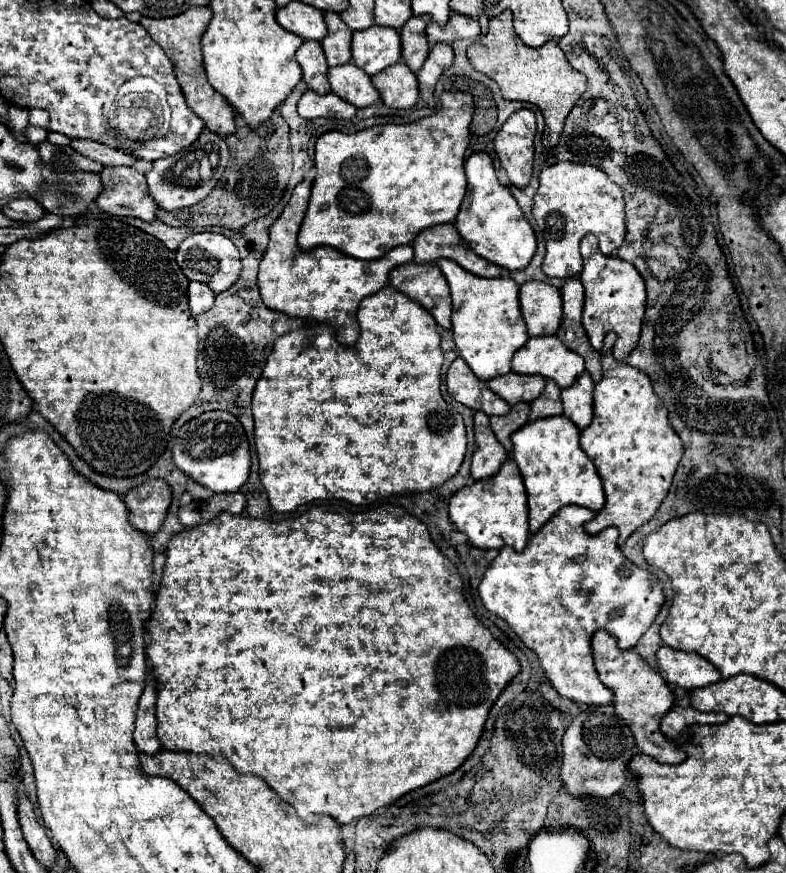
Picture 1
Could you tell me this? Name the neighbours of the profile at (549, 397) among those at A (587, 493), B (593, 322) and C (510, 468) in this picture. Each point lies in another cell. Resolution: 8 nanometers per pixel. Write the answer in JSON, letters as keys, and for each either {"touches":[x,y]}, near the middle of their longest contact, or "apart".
{"A":{"touches":[545,416]},"B":"apart","C":"apart"}

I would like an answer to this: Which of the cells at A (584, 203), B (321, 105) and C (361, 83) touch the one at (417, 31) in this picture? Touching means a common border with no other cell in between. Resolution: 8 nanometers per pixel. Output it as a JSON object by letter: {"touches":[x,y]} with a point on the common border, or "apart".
{"A":"apart","B":"apart","C":"apart"}

